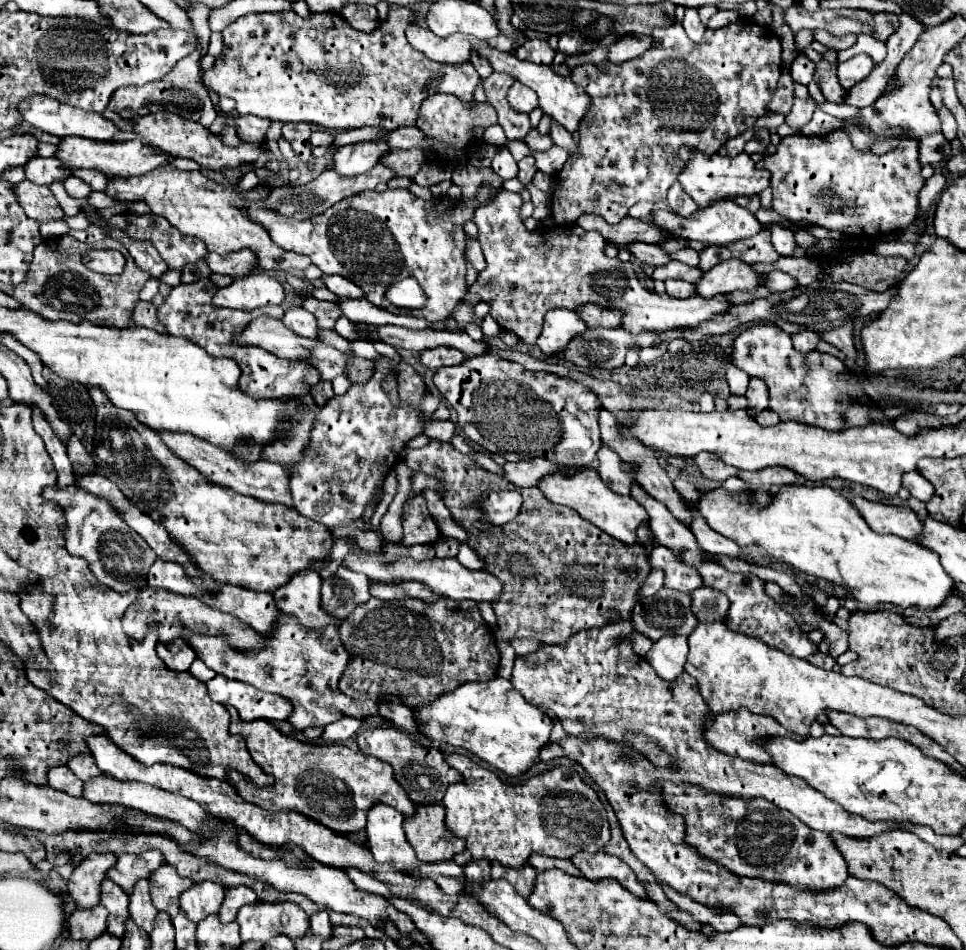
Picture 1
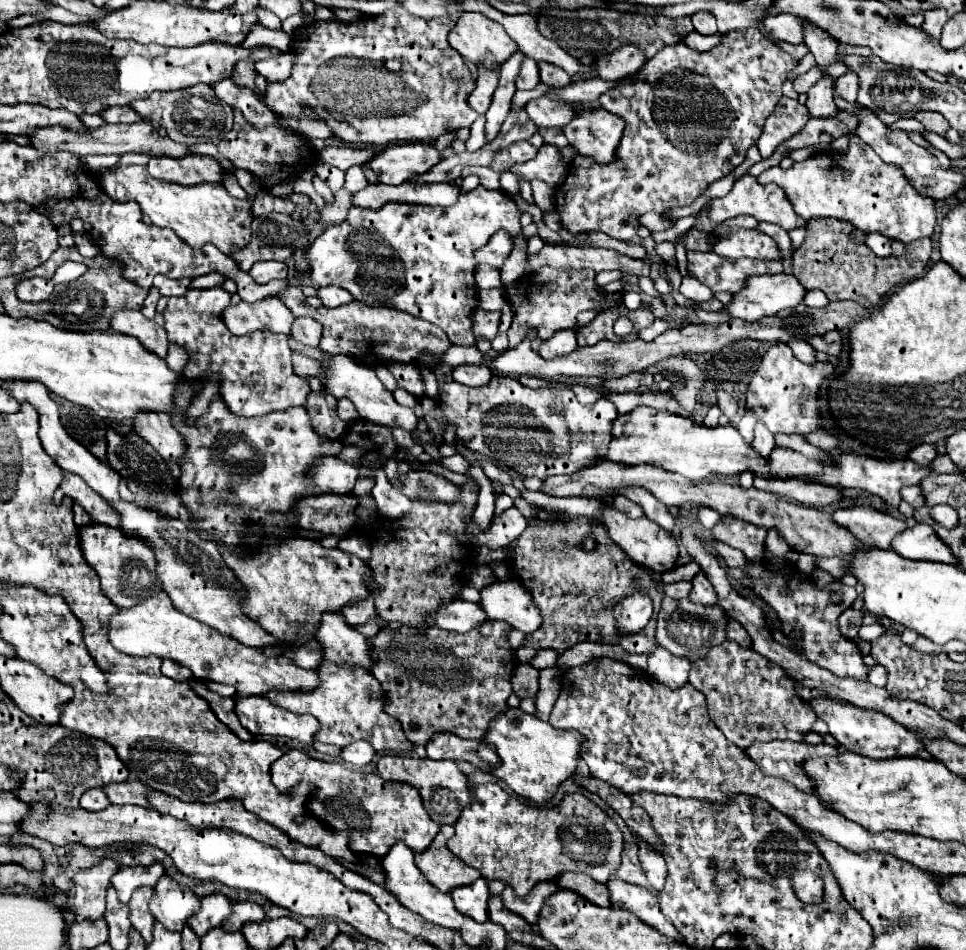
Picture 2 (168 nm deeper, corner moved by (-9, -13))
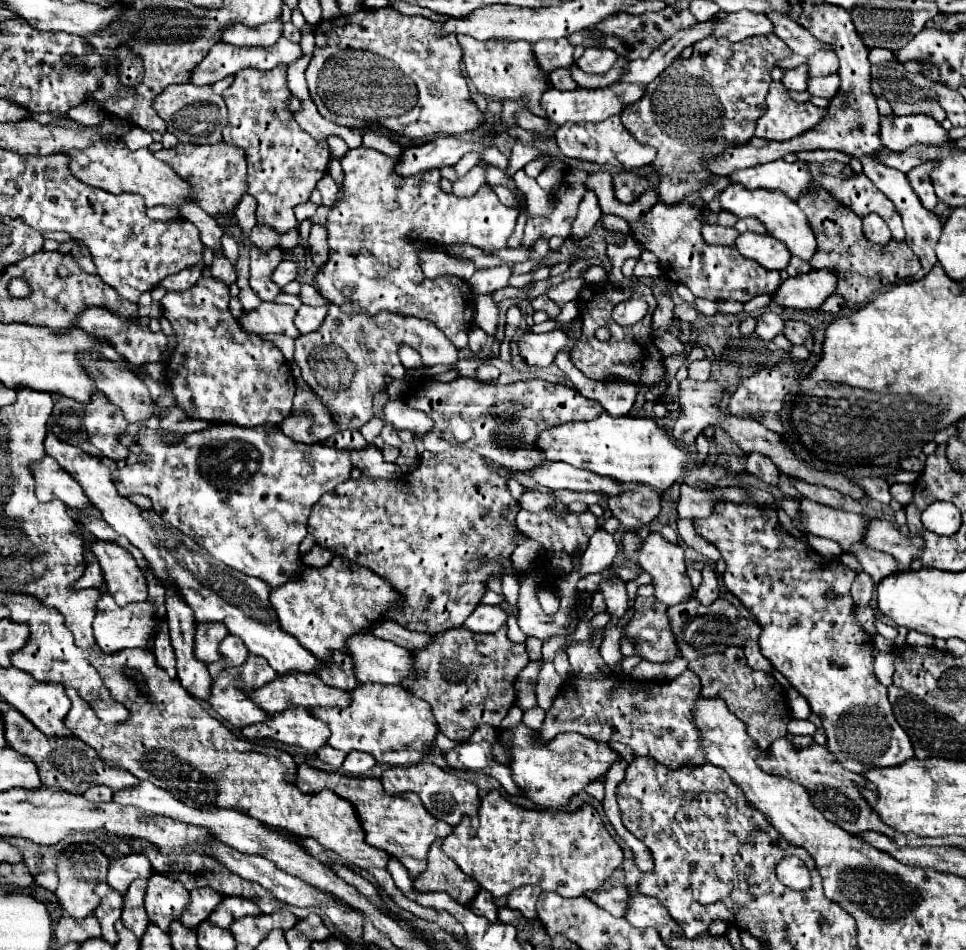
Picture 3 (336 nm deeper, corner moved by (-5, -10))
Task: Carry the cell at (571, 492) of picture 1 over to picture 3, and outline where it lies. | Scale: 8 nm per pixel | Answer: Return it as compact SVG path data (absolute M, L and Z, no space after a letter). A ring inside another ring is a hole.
M624 533L622 535L622 545L628 555L628 559L644 569L646 573L652 575L652 585L654 585L654 597L662 601L664 605L678 605L682 601L688 601L692 597L692 583L686 577L686 567L684 567L684 549L680 545L668 543L660 533L650 533L644 539L644 545L638 547L638 537L636 533ZM640 549L640 551L638 551Z

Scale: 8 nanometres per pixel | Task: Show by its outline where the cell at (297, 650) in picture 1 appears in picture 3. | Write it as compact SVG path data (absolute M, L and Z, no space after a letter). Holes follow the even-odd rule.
M358 685L352 693L352 705L346 709L318 707L312 709L332 731L328 745L340 751L370 753L380 765L414 765L434 751L438 723L426 701L414 697L404 687L392 685Z

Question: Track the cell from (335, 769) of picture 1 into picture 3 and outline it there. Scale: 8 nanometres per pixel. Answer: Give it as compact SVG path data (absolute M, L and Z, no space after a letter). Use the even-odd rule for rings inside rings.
M302 763L300 767L297 767L296 785L305 794L316 794L327 787L332 789L338 797L350 801L356 807L358 819L366 833L366 843L372 847L384 849L392 857L400 859L400 863L408 869L410 879L416 879L418 873L422 873L422 869L426 869L426 855L428 855L430 845L438 837L448 837L452 833L450 825L446 825L444 821L438 821L436 817L430 817L430 813L426 813L422 801L418 801L418 797L414 793L388 797L378 779L368 779L368 777L352 779L352 777L344 777L338 773L318 771L318 769L312 769L306 763Z

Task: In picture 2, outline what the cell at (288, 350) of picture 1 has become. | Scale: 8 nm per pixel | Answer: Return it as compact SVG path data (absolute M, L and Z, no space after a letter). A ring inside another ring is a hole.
M292 350L292 364L294 364L294 372L300 378L322 380L324 390L328 394L332 394L334 398L338 398L338 400L350 398L354 402L360 418L364 418L364 420L372 420L372 422L378 422L384 426L402 426L404 430L414 430L418 424L414 410L396 404L396 400L392 398L392 392L384 388L384 384L380 382L380 378L376 376L376 372L372 368L368 368L366 364L358 364L358 360L350 360L350 356L346 356L346 354L338 354L328 360L316 360L316 358L304 356L298 350Z

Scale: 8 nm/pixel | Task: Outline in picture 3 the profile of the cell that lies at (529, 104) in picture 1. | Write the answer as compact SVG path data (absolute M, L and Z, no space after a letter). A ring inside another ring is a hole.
M614 83L606 89L574 89L574 91L558 91L558 89L548 89L542 97L542 109L548 113L548 119L554 121L556 125L564 123L580 123L580 121L590 121L598 123L604 121L612 115L620 115L626 105L632 105L634 101L640 101L646 93L646 85L640 83Z

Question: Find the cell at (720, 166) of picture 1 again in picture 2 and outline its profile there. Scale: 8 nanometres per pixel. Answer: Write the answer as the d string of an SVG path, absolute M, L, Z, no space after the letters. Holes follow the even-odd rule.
M744 174L742 178L738 178L732 186L732 190L722 196L722 198L712 198L708 208L706 208L706 214L712 222L724 222L728 218L734 218L738 214L750 214L758 220L764 220L764 222L772 222L772 224L778 224L786 230L790 228L796 228L796 226L804 226L804 222L800 222L800 218L796 216L796 212L792 210L792 204L788 202L784 190L778 186L778 184L758 184L758 180L750 174Z

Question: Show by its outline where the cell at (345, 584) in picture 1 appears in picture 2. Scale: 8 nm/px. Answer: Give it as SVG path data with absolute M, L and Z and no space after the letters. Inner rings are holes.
M374 594L366 596L366 600L354 600L354 604L346 604L346 608L342 608L340 614L350 626L358 626L358 624L368 622L370 618L376 618Z

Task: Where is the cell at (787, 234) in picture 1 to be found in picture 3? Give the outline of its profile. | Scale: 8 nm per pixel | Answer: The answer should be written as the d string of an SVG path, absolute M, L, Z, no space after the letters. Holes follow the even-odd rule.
M750 217L750 219L738 219L738 223L734 225L740 233L744 233L744 231L754 231L754 233L766 233L766 227L758 221L758 219L754 219L754 217Z

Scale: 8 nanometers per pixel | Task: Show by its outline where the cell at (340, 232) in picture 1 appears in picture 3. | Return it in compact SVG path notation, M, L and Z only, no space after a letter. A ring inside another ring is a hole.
M350 149L340 159L340 163L344 171L344 195L340 201L334 203L328 213L326 231L330 259L316 275L316 287L320 295L328 303L338 305L344 313L366 311L370 317L374 317L380 311L390 311L402 317L426 319L434 323L452 341L456 349L464 349L468 345L468 331L472 327L476 297L468 283L458 277L424 277L418 261L418 251L428 247L434 249L434 245L440 247L444 243L472 243L484 249L502 249L506 247L506 241L514 231L518 211L504 207L488 183L482 185L472 197L456 197L444 193L438 187L438 169L416 173L416 177L402 177L394 169L394 165L398 165L398 159L386 157L384 153L378 153L374 149Z

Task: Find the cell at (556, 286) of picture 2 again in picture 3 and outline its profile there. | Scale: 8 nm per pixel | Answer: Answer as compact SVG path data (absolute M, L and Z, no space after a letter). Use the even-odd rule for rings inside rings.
M540 295L540 297L532 299L530 303L532 303L532 307L534 307L536 311L546 311L546 313L550 315L550 319L556 319L556 315L560 313L558 305L556 305L552 299L548 299L546 295Z

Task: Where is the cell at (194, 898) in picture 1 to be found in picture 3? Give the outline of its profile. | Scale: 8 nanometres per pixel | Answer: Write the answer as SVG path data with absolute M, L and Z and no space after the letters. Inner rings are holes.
M200 887L190 891L190 905L184 909L180 921L186 927L198 927L202 921L208 919L208 915L216 909L216 905L222 901L222 895L216 893L212 887Z

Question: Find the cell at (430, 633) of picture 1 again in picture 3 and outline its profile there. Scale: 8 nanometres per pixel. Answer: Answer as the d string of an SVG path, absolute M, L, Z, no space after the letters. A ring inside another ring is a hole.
M466 627L450 629L438 633L434 641L418 653L418 675L404 679L402 687L418 699L428 701L440 731L458 741L458 727L474 729L480 723L500 727L516 701L516 677L528 661L524 645L512 643L506 637L506 629L500 629L494 635L470 633Z

